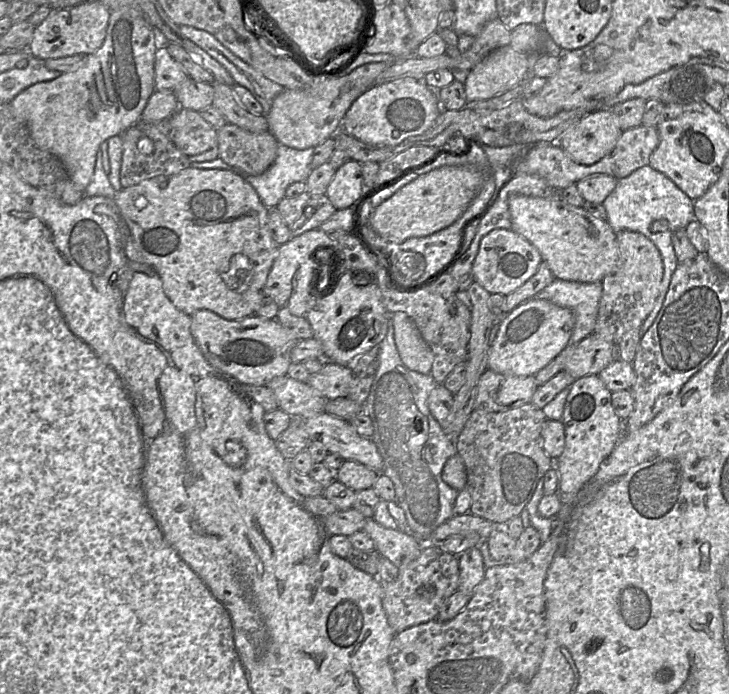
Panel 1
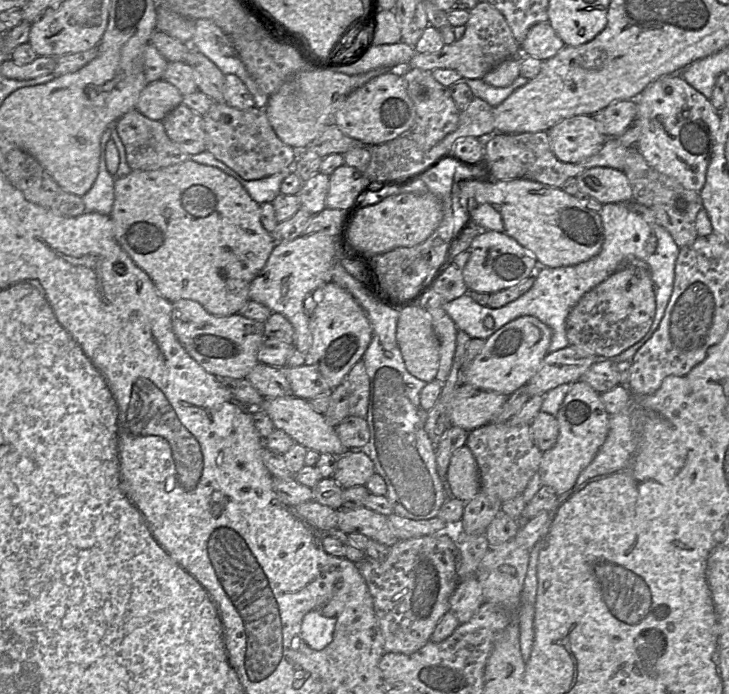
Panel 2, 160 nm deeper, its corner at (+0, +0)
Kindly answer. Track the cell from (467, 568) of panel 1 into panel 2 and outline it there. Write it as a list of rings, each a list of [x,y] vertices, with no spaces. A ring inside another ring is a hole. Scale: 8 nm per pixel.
[[[476,575],[462,579],[449,601],[450,611],[459,623],[468,622],[484,602],[483,590]]]

